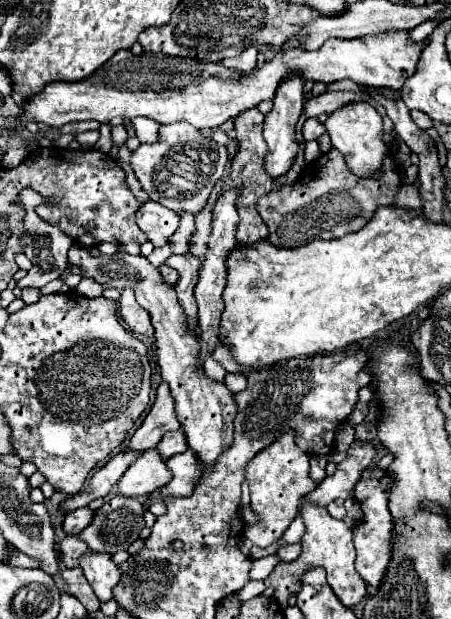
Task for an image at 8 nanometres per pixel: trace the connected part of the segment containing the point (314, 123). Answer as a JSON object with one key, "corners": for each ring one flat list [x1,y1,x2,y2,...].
{"corners":[[308,118,308,120,304,122,302,132,304,132,304,138,306,138,306,140,316,140,316,138,320,138,320,136,324,134,324,126,322,126,316,118]]}

